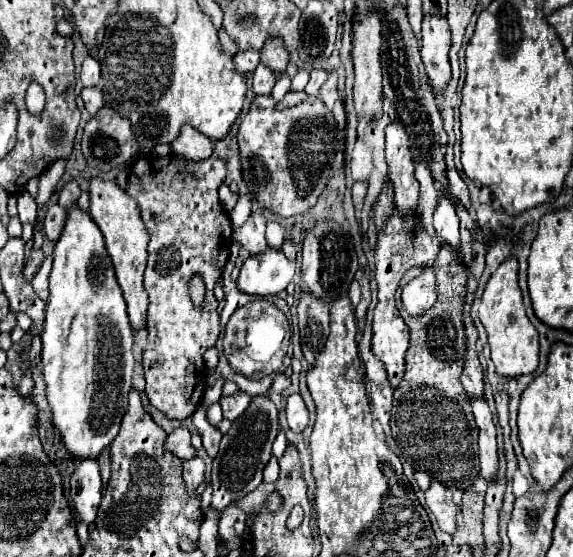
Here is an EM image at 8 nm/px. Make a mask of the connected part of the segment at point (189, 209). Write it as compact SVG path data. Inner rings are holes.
M140 156L130 172L128 178L128 194L138 202L146 232L150 236L148 242L148 266L144 272L144 288L150 296L148 318L146 318L146 332L148 332L148 346L144 350L144 372L146 372L146 396L152 406L164 412L172 420L186 420L194 414L194 410L202 402L202 394L206 390L206 376L208 368L204 364L204 352L212 348L220 336L220 316L218 316L218 302L214 298L214 284L218 282L226 262L228 262L228 248L232 244L230 234L230 218L228 212L222 208L218 200L218 186L226 176L226 160L218 156L210 156L202 162L186 160L178 156ZM192 276L202 276L206 286L206 304L194 306L188 290L188 282Z

